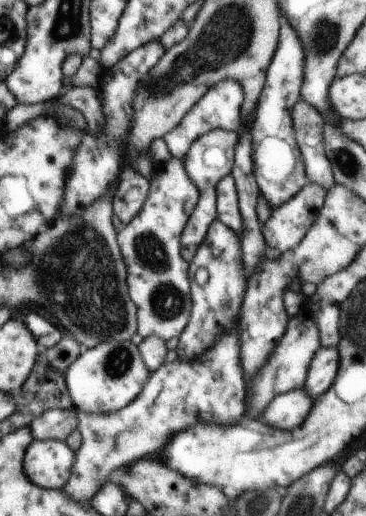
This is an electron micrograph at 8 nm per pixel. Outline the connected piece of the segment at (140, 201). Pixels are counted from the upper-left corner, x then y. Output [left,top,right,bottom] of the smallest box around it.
[113,169,150,224]

